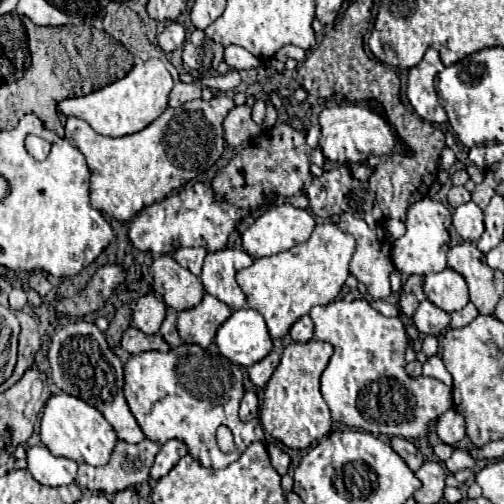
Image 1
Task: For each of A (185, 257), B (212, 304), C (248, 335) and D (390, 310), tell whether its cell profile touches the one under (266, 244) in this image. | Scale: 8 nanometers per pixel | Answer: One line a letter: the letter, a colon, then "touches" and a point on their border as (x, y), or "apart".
A: apart
B: apart
C: apart
D: apart

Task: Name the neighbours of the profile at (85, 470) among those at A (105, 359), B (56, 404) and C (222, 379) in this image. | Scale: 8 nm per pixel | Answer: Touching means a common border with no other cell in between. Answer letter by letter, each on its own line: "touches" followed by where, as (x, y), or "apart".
A: touches (131, 442)
B: touches (101, 465)
C: touches (153, 441)

